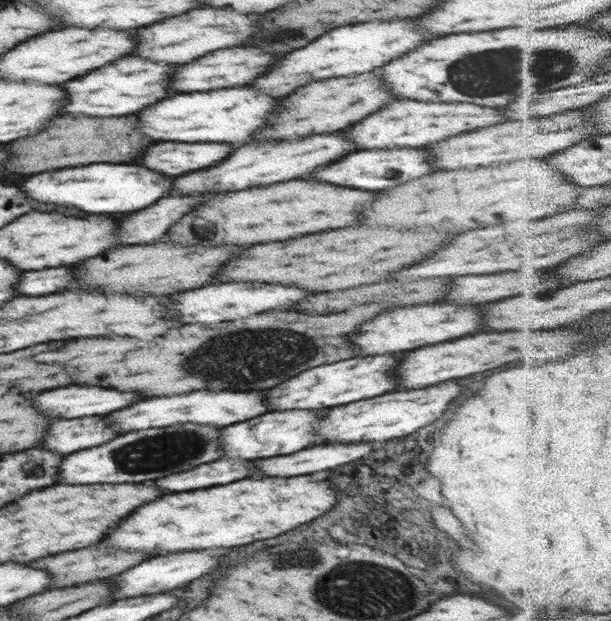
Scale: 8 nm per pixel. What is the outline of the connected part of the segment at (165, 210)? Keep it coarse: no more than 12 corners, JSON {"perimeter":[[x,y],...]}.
{"perimeter":[[163,198],[119,222],[125,244],[159,240],[195,198]]}

